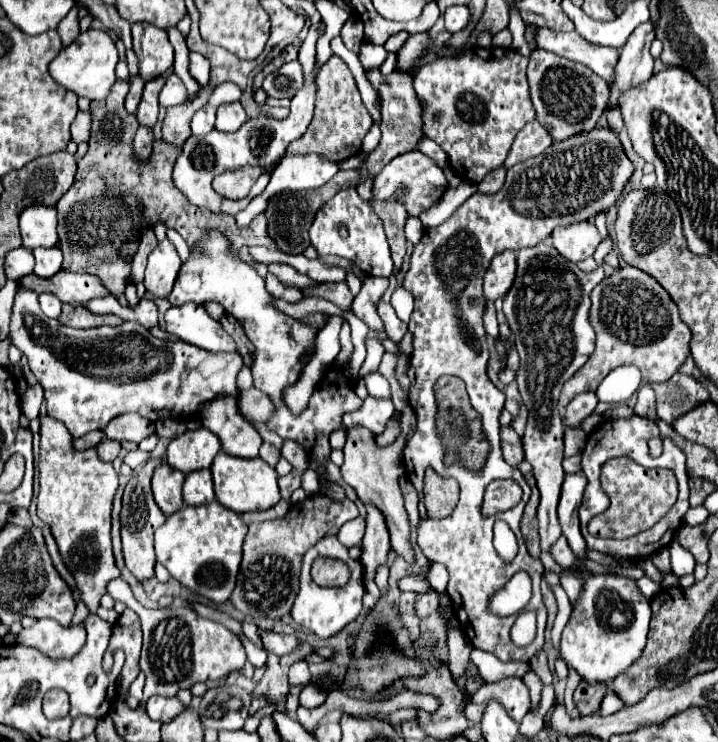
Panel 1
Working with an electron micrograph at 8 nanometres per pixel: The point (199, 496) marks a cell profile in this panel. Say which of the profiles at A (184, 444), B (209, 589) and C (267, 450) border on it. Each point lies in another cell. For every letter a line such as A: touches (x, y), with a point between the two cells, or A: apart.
A: touches (198, 469)
B: touches (199, 505)
C: apart

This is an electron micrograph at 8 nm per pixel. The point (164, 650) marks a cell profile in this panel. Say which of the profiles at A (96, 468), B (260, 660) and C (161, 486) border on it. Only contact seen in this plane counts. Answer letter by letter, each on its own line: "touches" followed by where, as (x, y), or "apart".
A: touches (110, 581)
B: touches (243, 647)
C: apart

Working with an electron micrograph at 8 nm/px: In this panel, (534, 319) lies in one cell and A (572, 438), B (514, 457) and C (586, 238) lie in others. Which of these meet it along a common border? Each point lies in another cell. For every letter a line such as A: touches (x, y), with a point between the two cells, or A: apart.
A: touches (563, 442)
B: touches (523, 449)
C: touches (561, 254)

